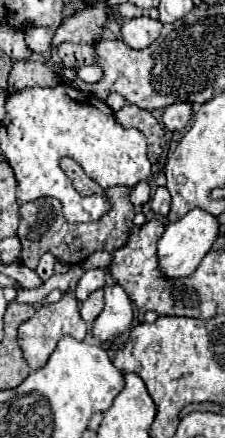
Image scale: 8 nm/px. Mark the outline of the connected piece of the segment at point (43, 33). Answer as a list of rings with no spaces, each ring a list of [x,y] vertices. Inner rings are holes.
[[[27,27],[25,29],[25,41],[27,47],[35,53],[39,53],[45,61],[51,61],[51,39],[53,39],[55,31],[49,27]]]

